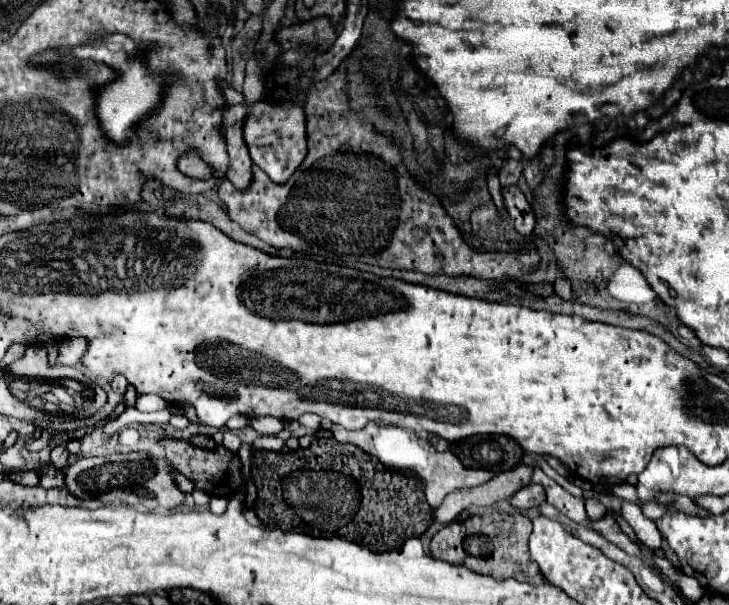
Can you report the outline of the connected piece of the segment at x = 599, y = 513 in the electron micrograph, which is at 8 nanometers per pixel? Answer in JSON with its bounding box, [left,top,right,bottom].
[585,499,607,521]

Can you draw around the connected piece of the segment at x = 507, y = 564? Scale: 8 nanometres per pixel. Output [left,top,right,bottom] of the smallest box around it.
[431,513,539,585]

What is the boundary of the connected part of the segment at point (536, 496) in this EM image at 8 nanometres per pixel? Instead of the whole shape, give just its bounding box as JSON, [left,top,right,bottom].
[509,485,545,509]

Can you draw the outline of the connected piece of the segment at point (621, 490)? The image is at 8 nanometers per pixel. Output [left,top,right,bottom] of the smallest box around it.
[611,483,639,503]

